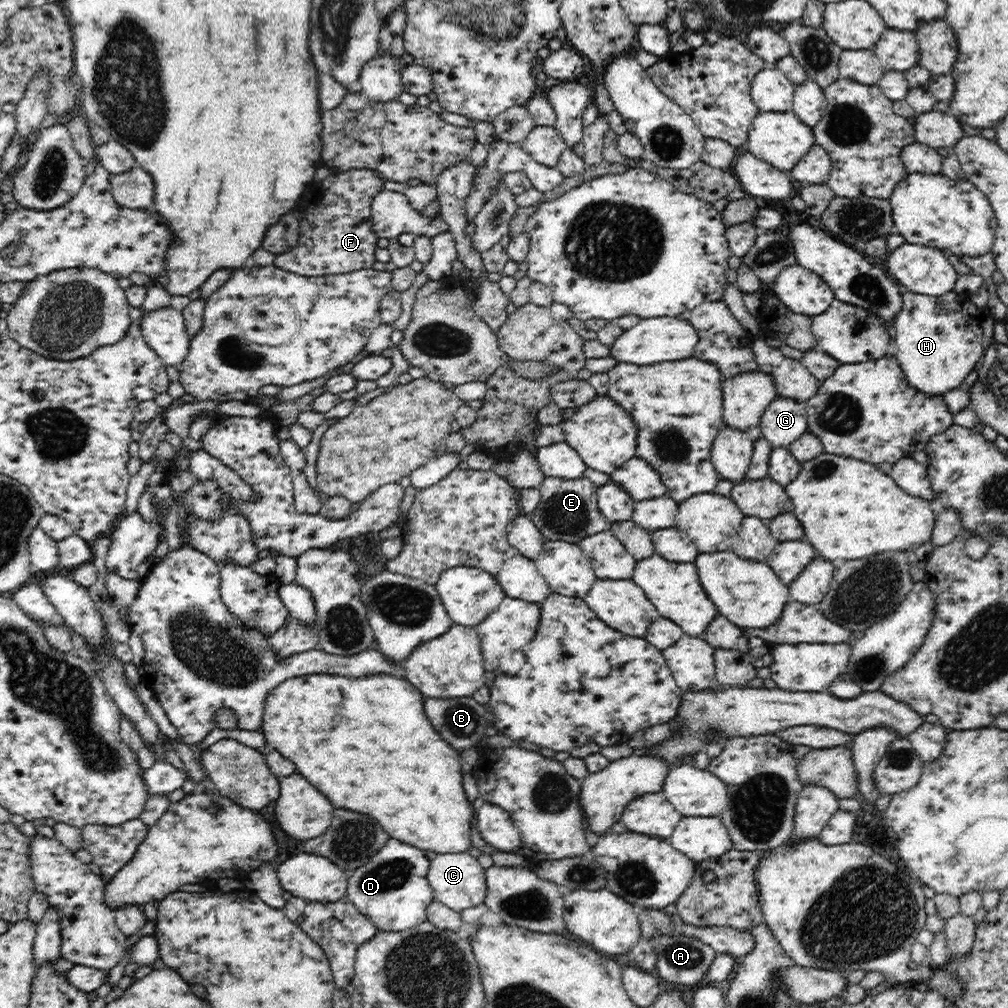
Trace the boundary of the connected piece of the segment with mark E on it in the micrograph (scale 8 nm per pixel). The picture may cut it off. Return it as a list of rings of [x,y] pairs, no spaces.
[[[545,476],[538,489],[541,499],[529,517],[546,540],[578,544],[583,538],[609,528],[609,520],[597,508],[597,486],[586,476],[575,479]]]

